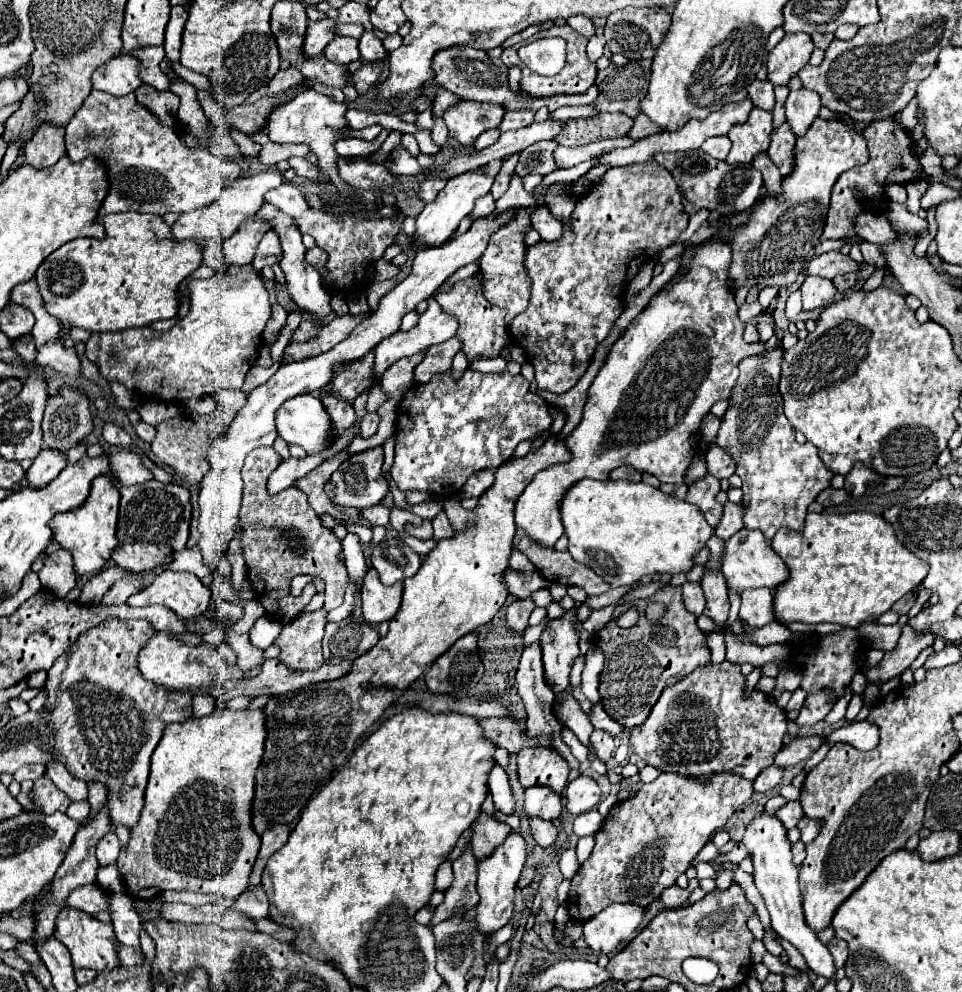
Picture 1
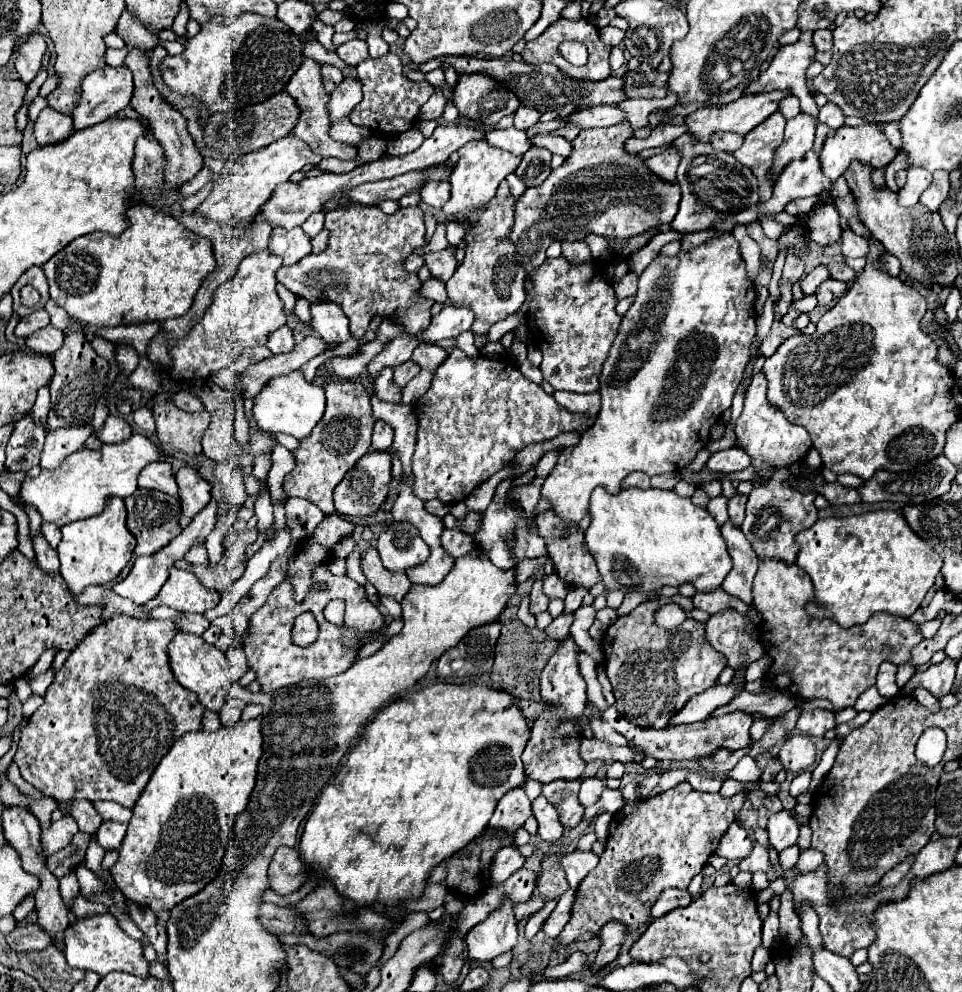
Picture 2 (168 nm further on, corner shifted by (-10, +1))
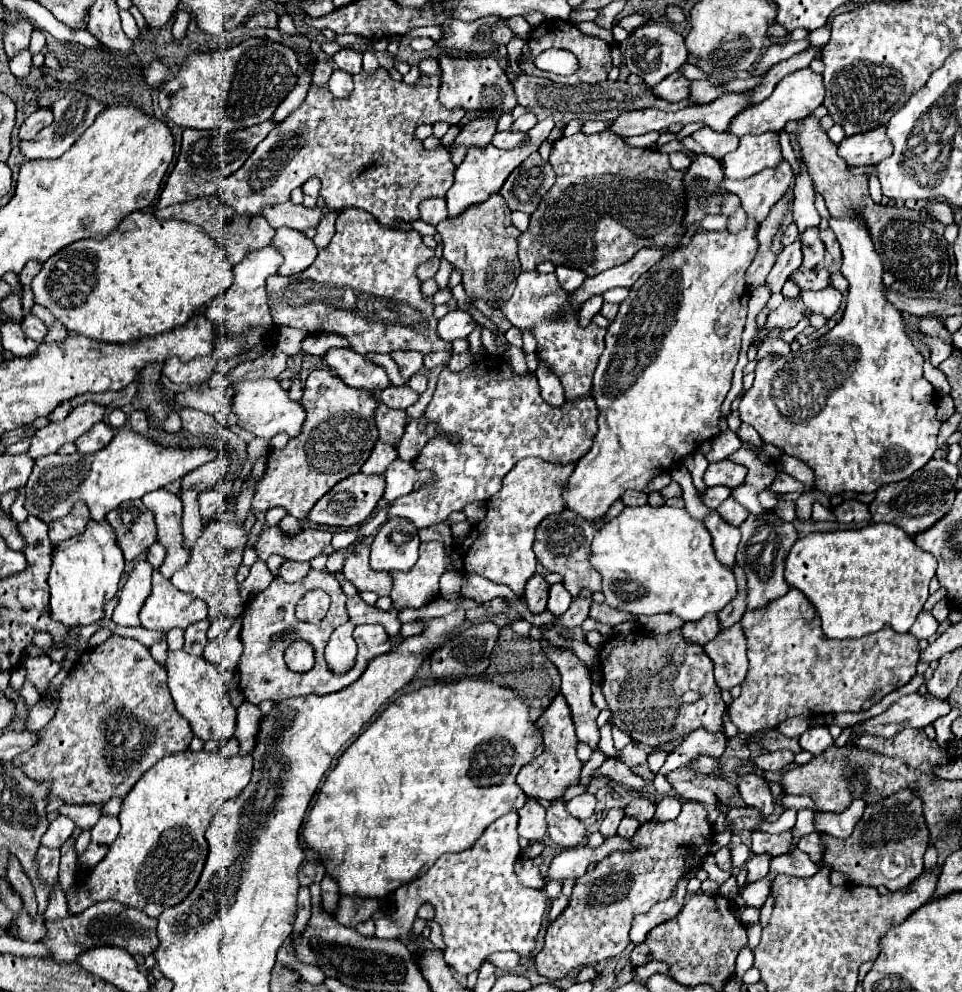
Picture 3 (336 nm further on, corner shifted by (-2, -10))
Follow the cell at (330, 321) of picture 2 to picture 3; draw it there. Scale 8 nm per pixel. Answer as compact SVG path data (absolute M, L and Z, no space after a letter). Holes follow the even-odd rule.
M330 349L324 359L348 387L366 391L384 391L390 387L384 367L364 355L358 357L352 349Z

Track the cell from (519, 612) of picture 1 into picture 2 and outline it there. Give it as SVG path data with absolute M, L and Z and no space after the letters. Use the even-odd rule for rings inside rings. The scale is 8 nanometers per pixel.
M536 580L534 588L530 592L530 612L532 614L544 612L548 608L548 602L550 602L550 598L542 592L542 580Z

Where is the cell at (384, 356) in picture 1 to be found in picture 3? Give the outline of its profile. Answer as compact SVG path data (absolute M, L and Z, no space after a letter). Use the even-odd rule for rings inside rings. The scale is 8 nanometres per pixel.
M456 309L438 321L438 335L444 341L454 341L460 337L468 337L476 327L478 323L468 313Z

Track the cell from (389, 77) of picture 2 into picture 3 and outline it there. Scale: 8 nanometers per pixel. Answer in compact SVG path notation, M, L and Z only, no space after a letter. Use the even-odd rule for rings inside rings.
M384 67L372 75L364 71L354 75L354 89L348 99L336 99L328 89L312 85L304 103L268 133L268 137L248 157L244 167L240 167L228 179L222 179L218 199L234 207L240 215L254 217L262 213L262 207L266 205L288 201L296 187L302 187L310 177L318 177L322 183L320 195L334 211L348 207L364 209L392 229L400 229L398 223L402 221L414 223L420 219L420 201L428 197L444 197L454 183L454 165L450 161L449 152L442 146L426 150L422 147L422 141L414 139L414 131L422 123L434 125L446 122L454 125L460 123L460 119L466 115L464 109L450 110L442 107L438 101L438 87L438 77L430 75L420 77L414 85L394 81Z

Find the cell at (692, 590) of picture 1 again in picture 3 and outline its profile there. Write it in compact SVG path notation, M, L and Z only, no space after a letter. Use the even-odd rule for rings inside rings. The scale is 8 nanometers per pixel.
M706 615L704 619L700 619L696 623L690 621L690 623L682 625L682 635L684 635L686 643L704 645L704 643L712 641L718 633L720 633L720 625L718 625L716 615Z

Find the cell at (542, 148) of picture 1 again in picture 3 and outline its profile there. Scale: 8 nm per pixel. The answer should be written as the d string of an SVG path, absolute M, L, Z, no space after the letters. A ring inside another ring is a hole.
M536 151L510 173L500 189L500 195L508 203L510 211L524 211L532 215L554 183L556 173L552 165Z

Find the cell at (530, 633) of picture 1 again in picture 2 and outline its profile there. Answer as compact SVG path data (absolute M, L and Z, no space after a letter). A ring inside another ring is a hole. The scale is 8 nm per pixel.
M582 586L571 588L564 599L563 613L571 613L582 605L584 596L588 593L589 589Z

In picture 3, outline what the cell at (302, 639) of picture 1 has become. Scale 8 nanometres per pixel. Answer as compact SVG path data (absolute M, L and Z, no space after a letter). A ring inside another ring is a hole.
M312 569L308 573L308 577L294 583L287 583L280 577L275 578L268 589L264 589L254 599L250 599L246 603L246 611L244 611L244 617L242 617L240 637L242 637L242 643L244 643L244 653L242 653L240 663L238 663L238 675L240 675L238 687L244 693L246 701L252 703L252 705L260 705L266 699L278 703L278 701L284 701L284 699L290 699L290 697L300 697L300 695L310 695L310 693L328 695L328 693L342 691L344 687L348 687L356 679L360 679L360 675L368 667L368 661L388 653L392 649L392 641L390 641L390 637L388 637L388 633L384 631L382 625L356 625L356 629L354 629L354 641L358 643L356 665L348 673L338 677L338 675L330 673L330 669L326 665L324 647L326 647L332 631L346 621L348 621L346 595L342 593L340 583L336 581L334 575L330 575L326 571ZM310 589L330 591L330 599L332 599L328 615L316 625L299 622L295 616L297 601ZM294 641L308 641L314 647L316 665L308 673L294 673L286 667L284 651Z

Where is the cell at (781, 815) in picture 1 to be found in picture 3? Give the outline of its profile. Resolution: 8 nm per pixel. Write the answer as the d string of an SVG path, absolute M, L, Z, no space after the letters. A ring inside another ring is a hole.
M752 855L752 859L746 863L746 869L748 869L748 875L746 875L746 885L762 879L766 873L768 873L768 867L770 867L770 857L768 855Z

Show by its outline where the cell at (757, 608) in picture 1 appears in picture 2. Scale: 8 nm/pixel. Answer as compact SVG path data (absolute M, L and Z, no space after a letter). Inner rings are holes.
M726 522L720 530L728 544L732 562L734 562L734 568L726 576L722 588L728 594L738 596L744 604L752 606L752 582L754 582L754 576L758 570L758 556L756 556L756 552L752 552L752 546L748 544L748 540L740 532L740 528L734 528L732 522Z

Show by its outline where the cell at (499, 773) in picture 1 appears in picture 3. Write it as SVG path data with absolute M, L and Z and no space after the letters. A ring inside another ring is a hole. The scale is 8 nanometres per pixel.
M506 813L504 817L496 819L492 825L486 827L482 837L474 843L474 847L466 849L464 853L446 853L442 855L422 877L414 879L408 885L402 885L394 891L394 901L396 901L396 915L376 919L376 931L374 937L380 939L396 939L404 931L408 931L416 919L416 911L420 905L430 903L434 907L434 921L442 927L442 937L446 943L444 959L446 963L456 969L462 975L468 975L476 971L482 961L492 955L494 951L516 951L520 955L520 965L524 969L532 967L534 961L534 949L536 949L536 937L542 925L542 917L546 909L550 907L546 891L540 889L526 889L520 881L518 875L514 873L514 863L520 859L520 845L518 845L518 815Z

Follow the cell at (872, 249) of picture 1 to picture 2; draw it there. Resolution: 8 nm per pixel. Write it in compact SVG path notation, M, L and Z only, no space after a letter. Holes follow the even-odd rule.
M844 230L842 234L842 256L850 256L850 258L860 258L860 256L868 256L868 240L862 236L856 236L852 230Z

